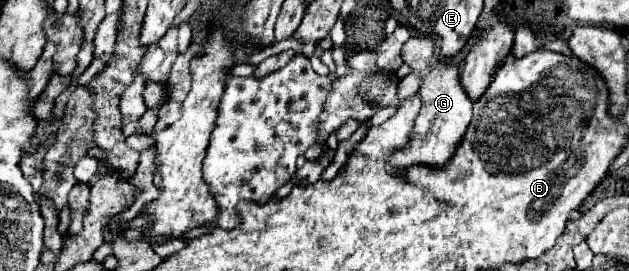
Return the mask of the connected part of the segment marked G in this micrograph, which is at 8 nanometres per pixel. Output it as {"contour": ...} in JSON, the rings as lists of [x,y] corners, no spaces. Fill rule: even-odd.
{"contour":[[[411,37],[401,49],[401,59],[403,59],[403,63],[407,63],[411,67],[413,73],[421,75],[421,85],[417,89],[417,93],[421,97],[421,111],[413,123],[411,139],[405,143],[403,149],[395,151],[389,157],[389,165],[393,169],[397,169],[397,167],[409,169],[413,165],[441,169],[455,155],[457,143],[461,143],[461,139],[471,123],[471,117],[473,117],[471,101],[465,95],[465,89],[461,87],[459,69],[453,65],[445,65],[437,59],[433,39]]]}

